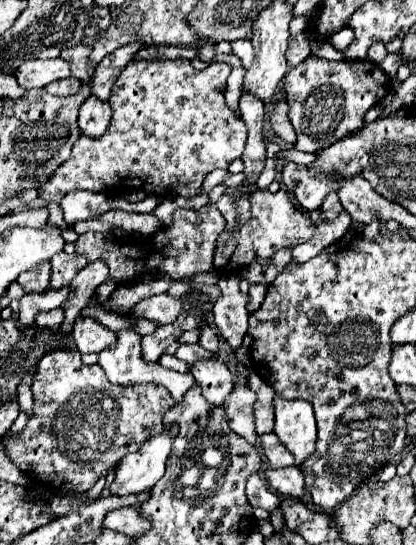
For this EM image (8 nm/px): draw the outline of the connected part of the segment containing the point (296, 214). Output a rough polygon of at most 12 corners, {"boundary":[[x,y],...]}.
{"boundary":[[285,188],[251,194],[251,220],[223,194],[227,230],[213,266],[239,270],[253,258],[311,240],[315,226]]}

